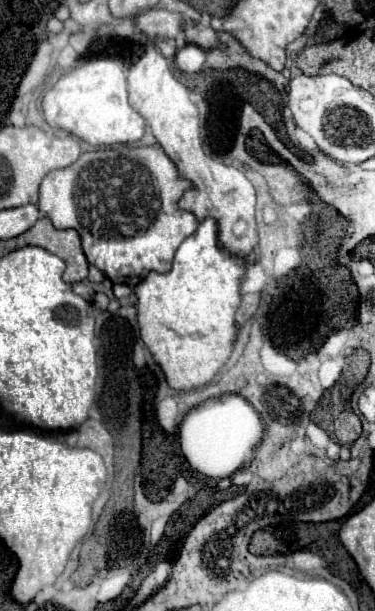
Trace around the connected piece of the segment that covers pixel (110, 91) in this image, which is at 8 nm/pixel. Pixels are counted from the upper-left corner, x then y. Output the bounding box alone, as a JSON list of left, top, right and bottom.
[41,58,145,146]

